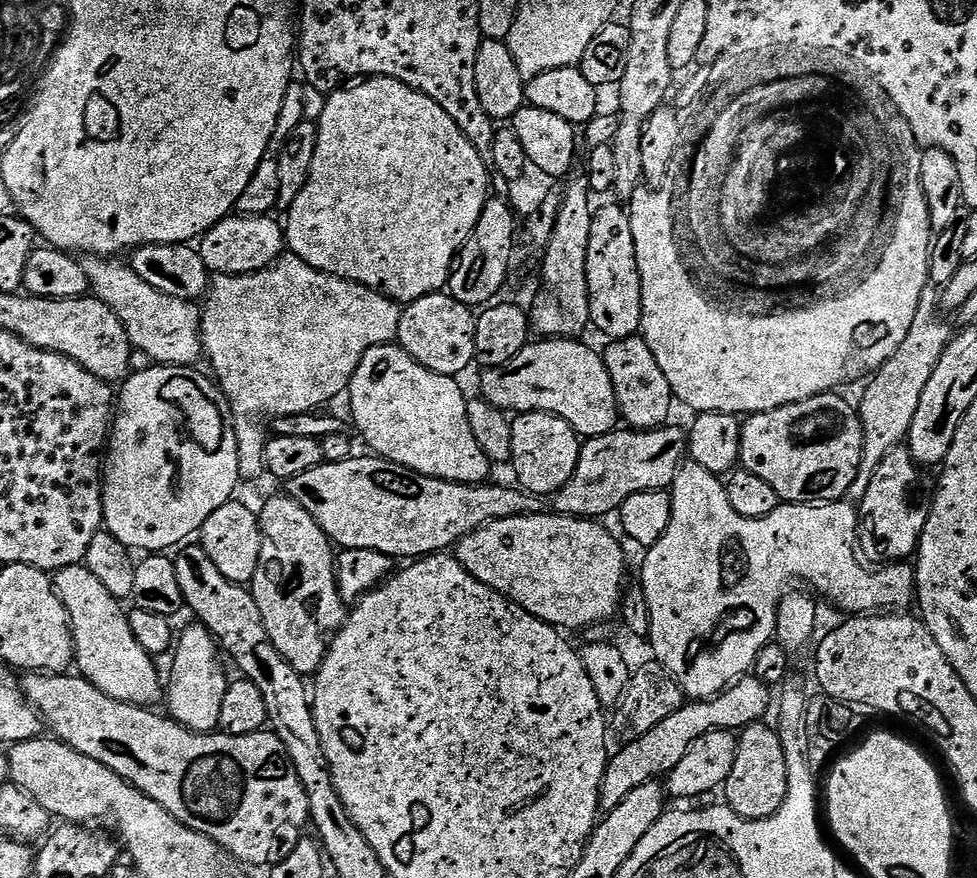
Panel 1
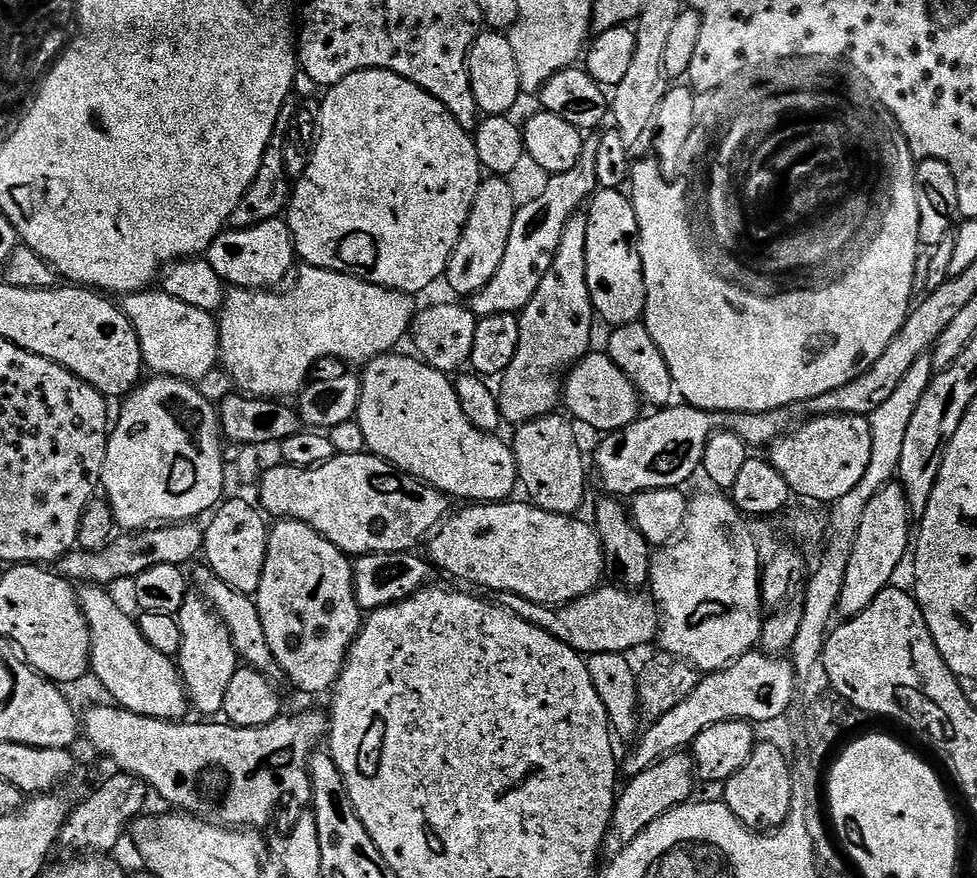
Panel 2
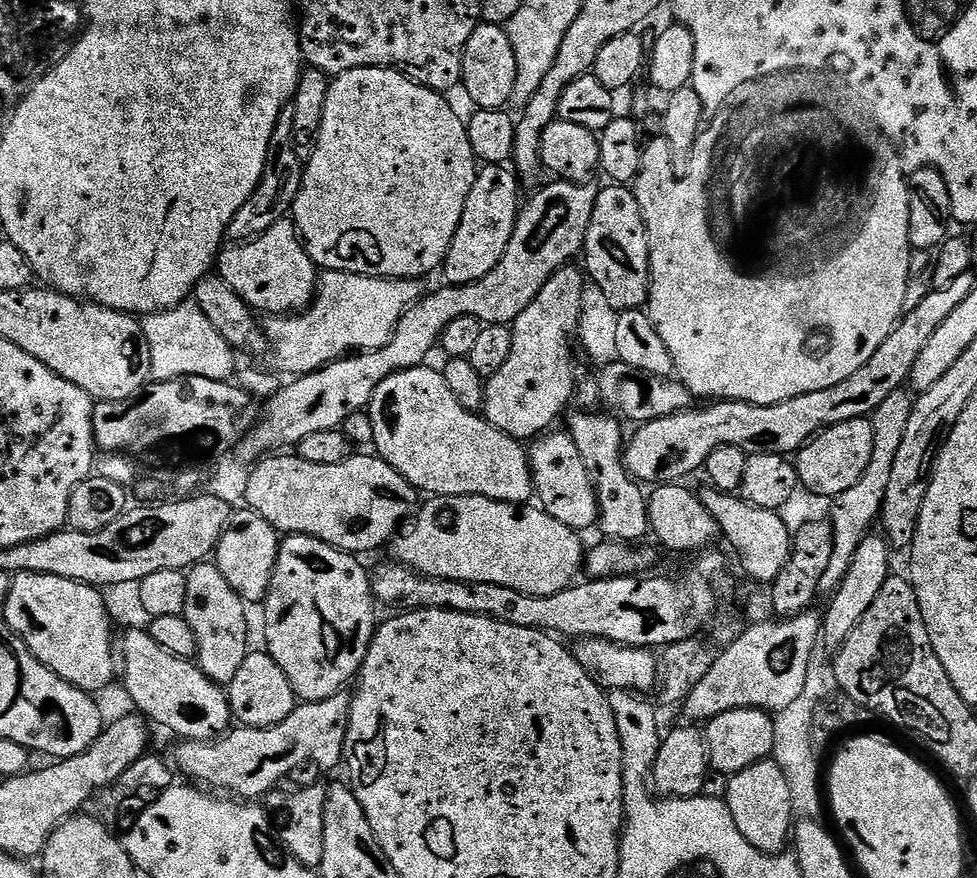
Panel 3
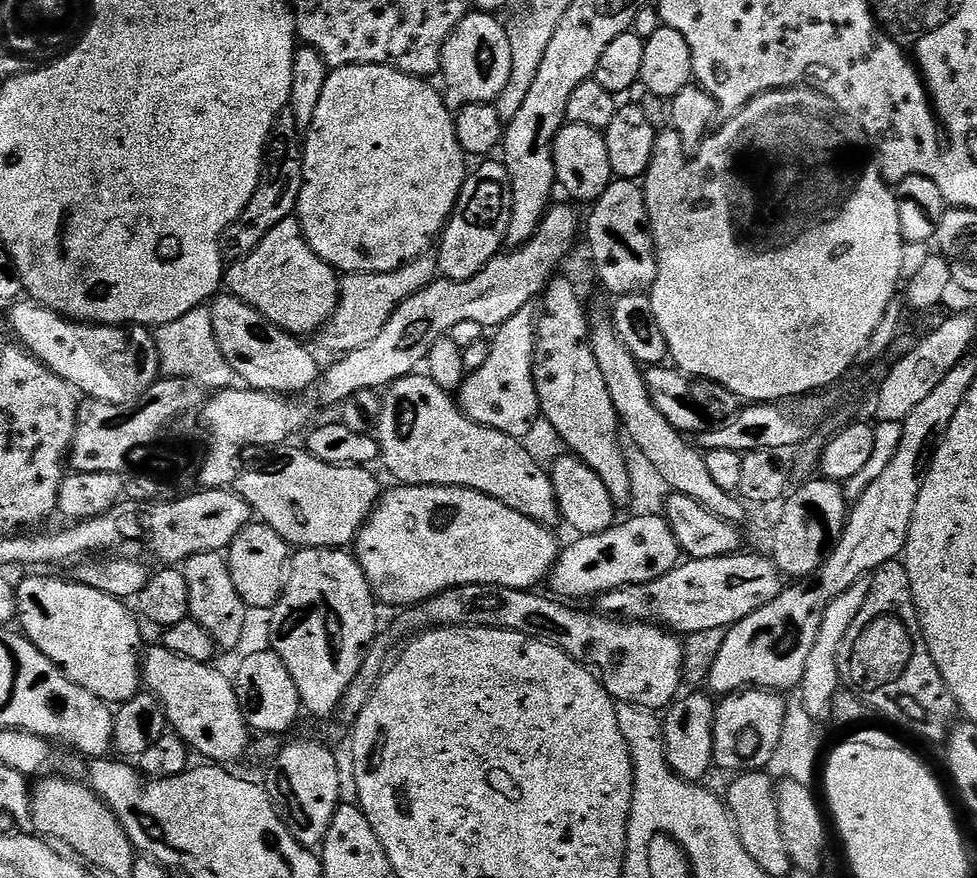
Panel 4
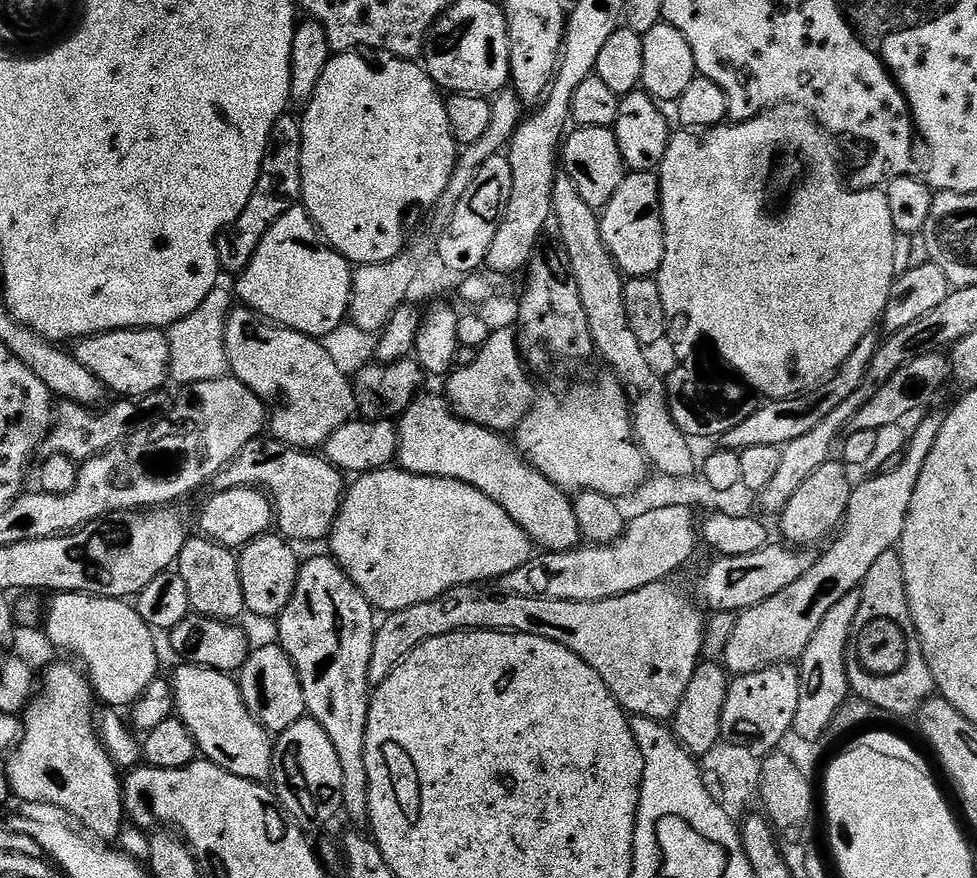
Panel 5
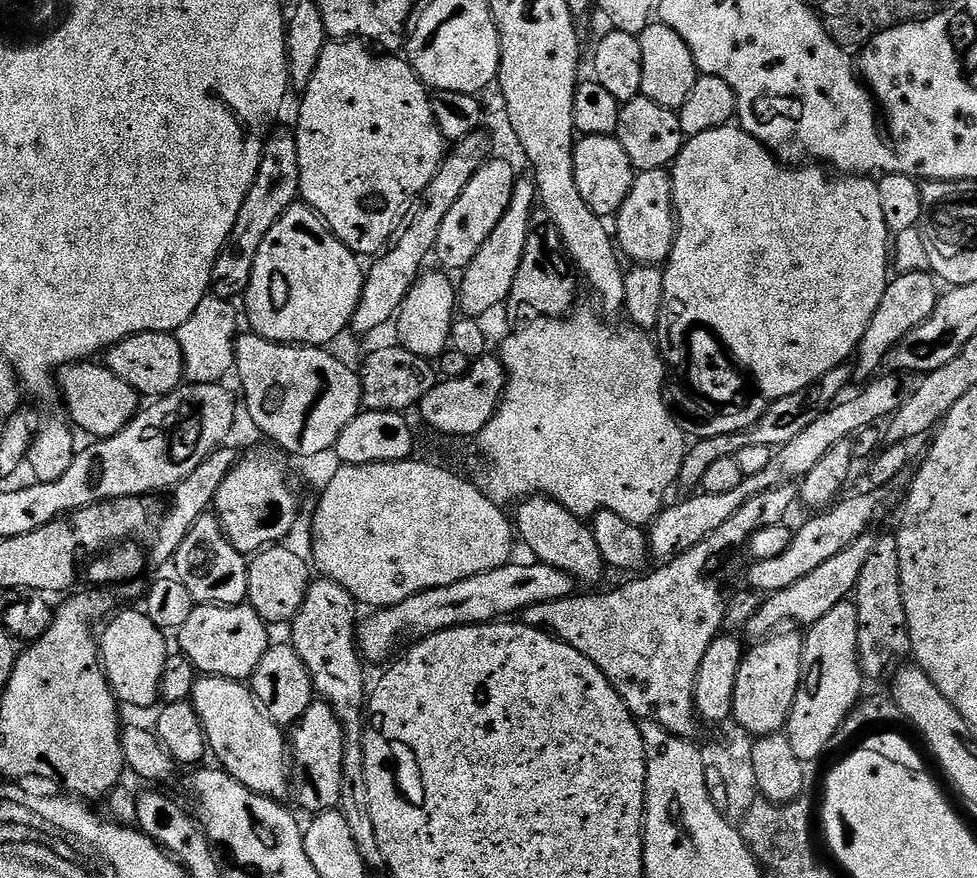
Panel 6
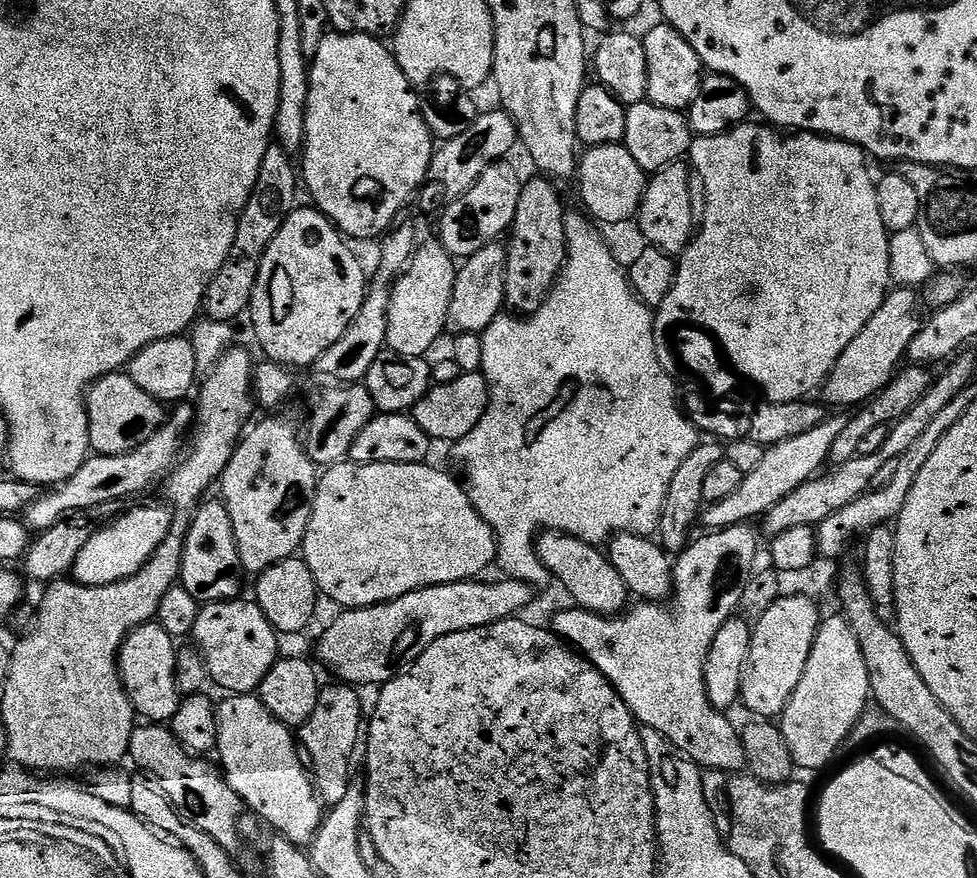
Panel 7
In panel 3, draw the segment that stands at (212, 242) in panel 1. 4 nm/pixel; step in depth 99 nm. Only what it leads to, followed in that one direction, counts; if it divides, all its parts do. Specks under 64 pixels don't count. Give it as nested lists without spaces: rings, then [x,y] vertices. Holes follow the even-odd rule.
[[[288,218],[270,226],[270,230],[266,230],[266,234],[262,234],[256,240],[221,247],[218,275],[249,308],[257,313],[268,312],[264,314],[269,317],[304,311],[312,303],[318,283],[316,263],[304,249],[304,241],[300,239],[295,223]]]

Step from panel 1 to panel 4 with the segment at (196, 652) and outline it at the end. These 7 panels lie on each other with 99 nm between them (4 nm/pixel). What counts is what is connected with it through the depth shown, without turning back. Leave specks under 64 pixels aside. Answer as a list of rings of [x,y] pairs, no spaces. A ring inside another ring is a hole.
[[[203,552],[194,554],[183,561],[182,571],[186,578],[186,590],[190,590],[191,619],[197,620],[209,634],[217,649],[236,648],[244,636],[244,627],[248,624],[250,609],[238,598],[234,590],[234,578],[230,578],[228,561],[221,553]]]

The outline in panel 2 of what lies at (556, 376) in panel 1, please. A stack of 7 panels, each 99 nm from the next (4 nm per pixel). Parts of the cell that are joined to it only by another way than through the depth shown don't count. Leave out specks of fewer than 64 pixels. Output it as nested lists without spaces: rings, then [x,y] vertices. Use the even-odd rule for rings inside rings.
[[[589,351],[588,355],[572,365],[562,384],[562,404],[565,409],[568,407],[573,412],[571,415],[577,421],[580,419],[586,427],[593,428],[599,434],[618,432],[640,419],[642,401],[630,378],[618,370],[607,351],[596,351]]]

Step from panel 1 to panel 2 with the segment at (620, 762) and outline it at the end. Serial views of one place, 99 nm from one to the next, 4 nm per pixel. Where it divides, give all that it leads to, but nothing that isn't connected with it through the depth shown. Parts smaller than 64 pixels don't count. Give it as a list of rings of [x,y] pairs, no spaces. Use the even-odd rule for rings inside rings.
[[[759,650],[748,652],[721,672],[707,673],[690,698],[686,698],[686,702],[678,702],[670,714],[662,714],[662,718],[649,723],[635,741],[636,749],[625,760],[623,757],[623,775],[625,772],[625,777],[631,778],[642,774],[642,770],[654,766],[662,757],[687,749],[698,738],[698,734],[702,734],[702,730],[718,722],[747,720],[753,726],[763,726],[771,719],[787,717],[788,707],[796,694],[798,696],[798,677],[791,659],[767,656]]]

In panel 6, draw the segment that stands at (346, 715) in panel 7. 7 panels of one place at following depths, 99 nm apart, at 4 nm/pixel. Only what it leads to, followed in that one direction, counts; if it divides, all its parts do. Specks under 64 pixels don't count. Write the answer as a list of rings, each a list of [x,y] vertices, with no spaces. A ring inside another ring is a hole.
[[[313,699],[312,704],[290,728],[290,756],[294,768],[304,776],[293,775],[290,788],[296,800],[308,814],[333,811],[342,794],[342,758],[344,757],[344,728],[334,710],[323,700]]]

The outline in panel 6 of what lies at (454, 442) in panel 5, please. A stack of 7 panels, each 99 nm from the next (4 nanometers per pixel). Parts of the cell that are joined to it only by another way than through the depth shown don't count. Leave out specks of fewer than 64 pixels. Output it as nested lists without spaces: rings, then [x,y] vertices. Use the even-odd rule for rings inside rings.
[[[529,496],[515,505],[514,528],[524,544],[541,564],[552,564],[573,578],[596,580],[606,571],[598,542],[594,542],[591,527],[581,517],[566,510],[558,501],[547,496]]]

